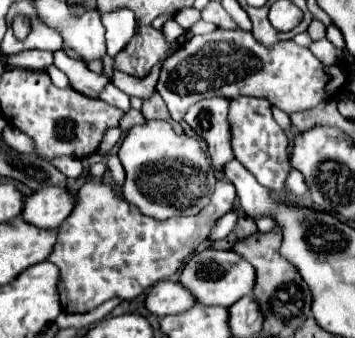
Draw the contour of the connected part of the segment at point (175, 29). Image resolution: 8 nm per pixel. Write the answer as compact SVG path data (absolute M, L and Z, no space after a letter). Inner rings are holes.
M168 20L166 24L164 24L164 34L166 34L166 38L168 38L168 42L172 44L172 50L176 50L176 40L178 40L178 36L182 36L184 34L184 28L176 22L176 20Z

